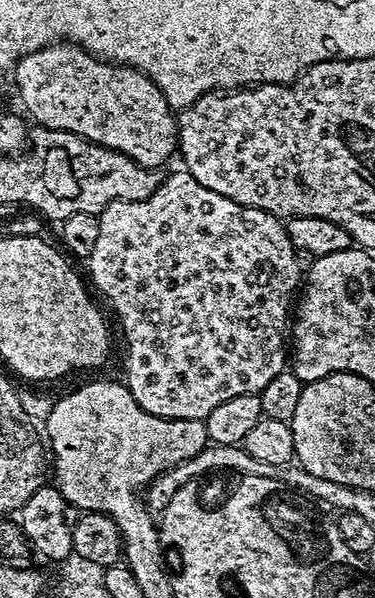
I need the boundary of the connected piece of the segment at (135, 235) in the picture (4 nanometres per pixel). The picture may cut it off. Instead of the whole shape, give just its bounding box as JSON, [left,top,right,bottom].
[88,170,300,421]

